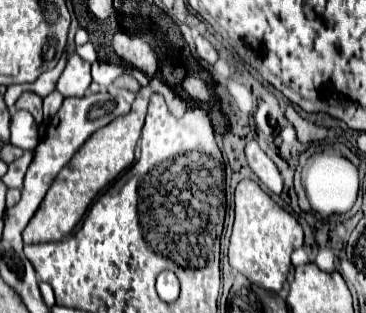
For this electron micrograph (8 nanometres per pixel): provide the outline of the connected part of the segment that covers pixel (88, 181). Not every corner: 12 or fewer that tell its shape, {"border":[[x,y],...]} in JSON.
{"border":[[152,78],[130,114],[96,130],[60,170],[24,230],[58,242],[135,159],[152,94],[172,116],[186,102]]}

